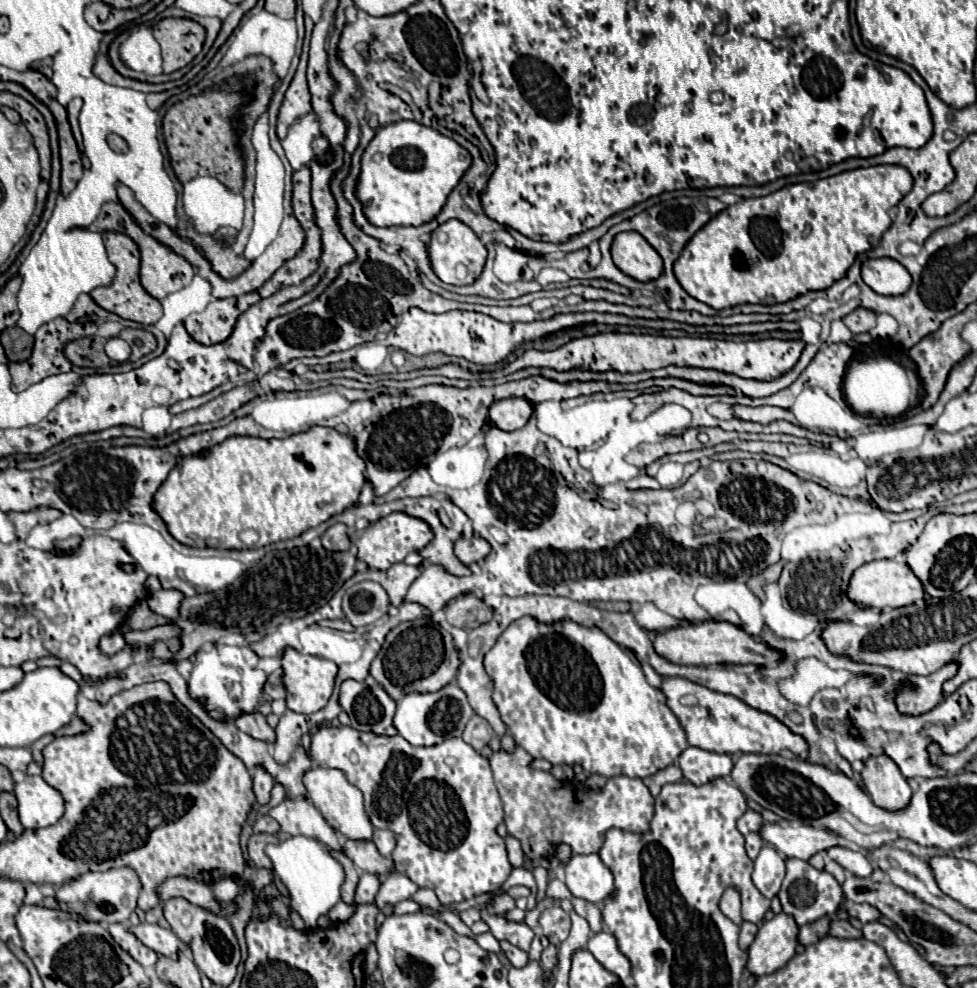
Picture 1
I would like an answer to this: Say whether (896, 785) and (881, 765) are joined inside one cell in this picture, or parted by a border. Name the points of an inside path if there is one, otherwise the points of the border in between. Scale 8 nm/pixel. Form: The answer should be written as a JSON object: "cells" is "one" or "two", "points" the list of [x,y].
{"cells":"one","points":[[890,776]]}

